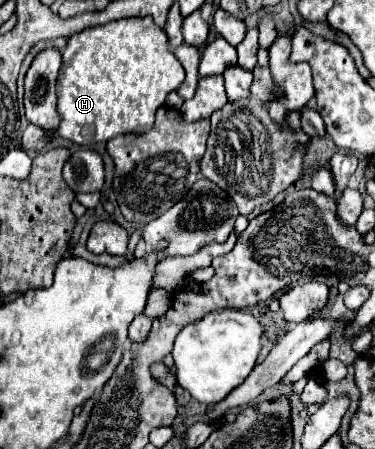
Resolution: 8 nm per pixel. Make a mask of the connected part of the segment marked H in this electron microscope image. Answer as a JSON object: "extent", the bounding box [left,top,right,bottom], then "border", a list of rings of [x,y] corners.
{"extent":[21,16,185,152],"border":[[[149,16],[145,18],[121,18],[105,26],[95,26],[79,34],[69,36],[63,50],[63,66],[57,80],[57,108],[61,114],[59,130],[53,134],[29,124],[21,136],[21,150],[39,152],[49,140],[56,137],[71,140],[79,146],[89,146],[97,142],[107,142],[117,134],[125,132],[145,132],[153,126],[155,110],[165,102],[167,94],[177,90],[185,80],[185,70],[173,56],[167,44],[167,36]]]}

